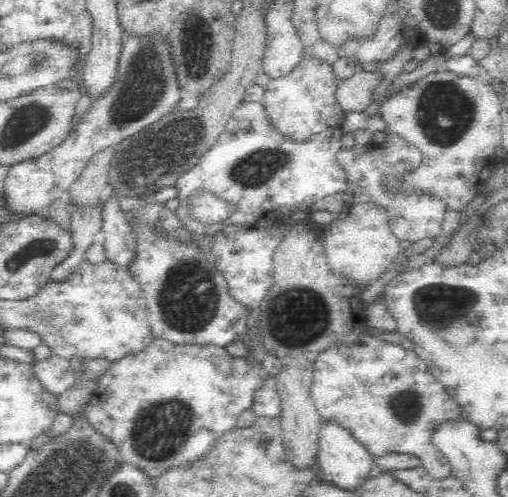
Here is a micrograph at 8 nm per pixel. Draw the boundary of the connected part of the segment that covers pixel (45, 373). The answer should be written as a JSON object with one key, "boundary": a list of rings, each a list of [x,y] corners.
{"boundary":[[[53,353],[48,359],[38,360],[33,368],[45,387],[58,396],[74,385],[75,371],[65,357]]]}

